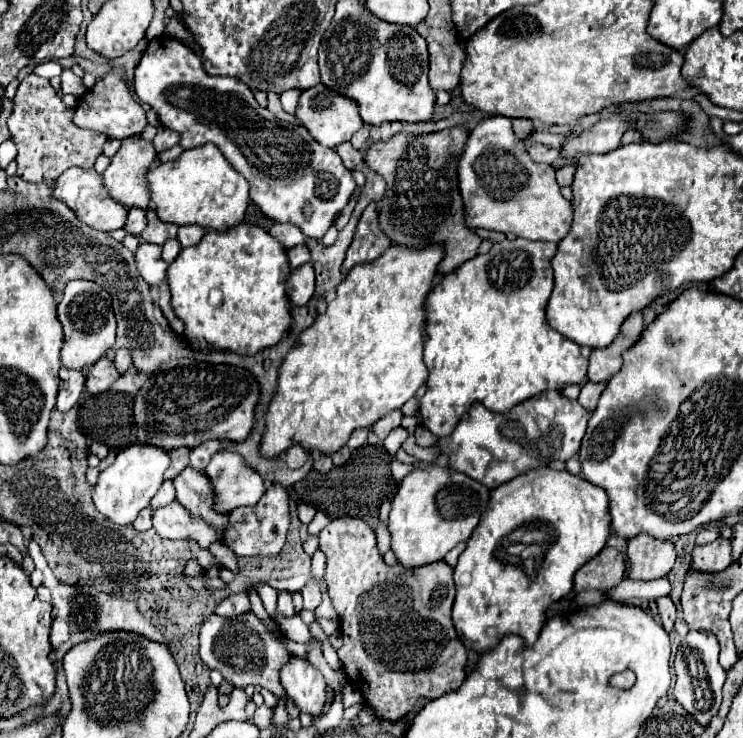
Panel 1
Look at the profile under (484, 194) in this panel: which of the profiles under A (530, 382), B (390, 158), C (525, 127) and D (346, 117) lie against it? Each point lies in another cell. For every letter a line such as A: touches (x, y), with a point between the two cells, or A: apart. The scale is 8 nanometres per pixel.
A: touches (536, 240)
B: touches (459, 186)
C: touches (514, 131)
D: apart

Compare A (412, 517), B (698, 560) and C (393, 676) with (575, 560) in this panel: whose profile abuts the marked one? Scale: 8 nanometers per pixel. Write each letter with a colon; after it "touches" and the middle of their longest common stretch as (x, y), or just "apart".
A: touches (481, 516)
B: apart
C: touches (451, 610)

